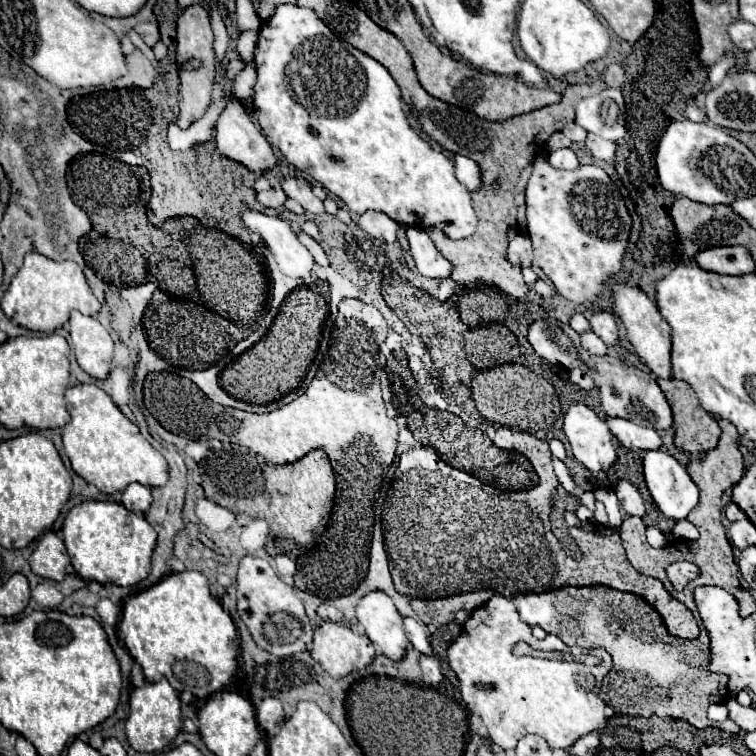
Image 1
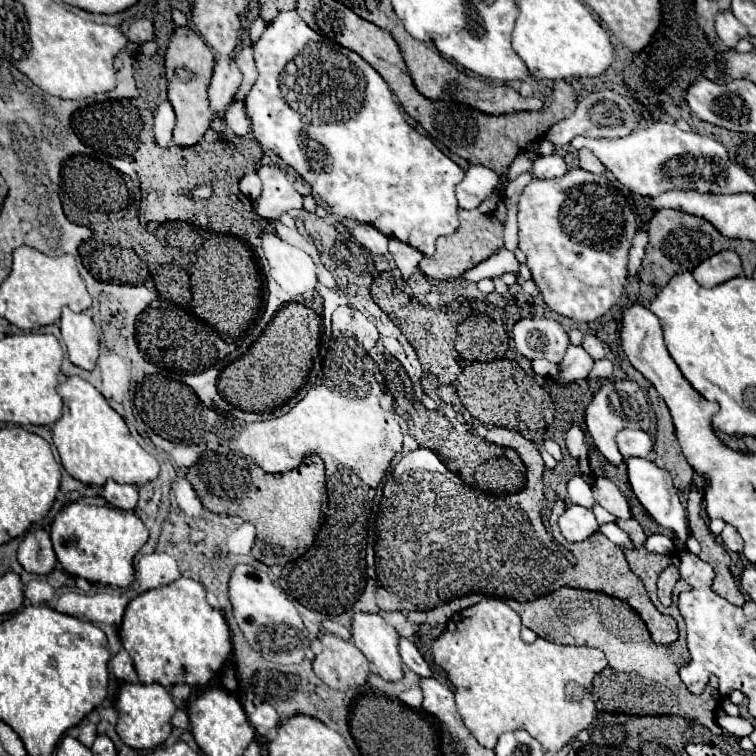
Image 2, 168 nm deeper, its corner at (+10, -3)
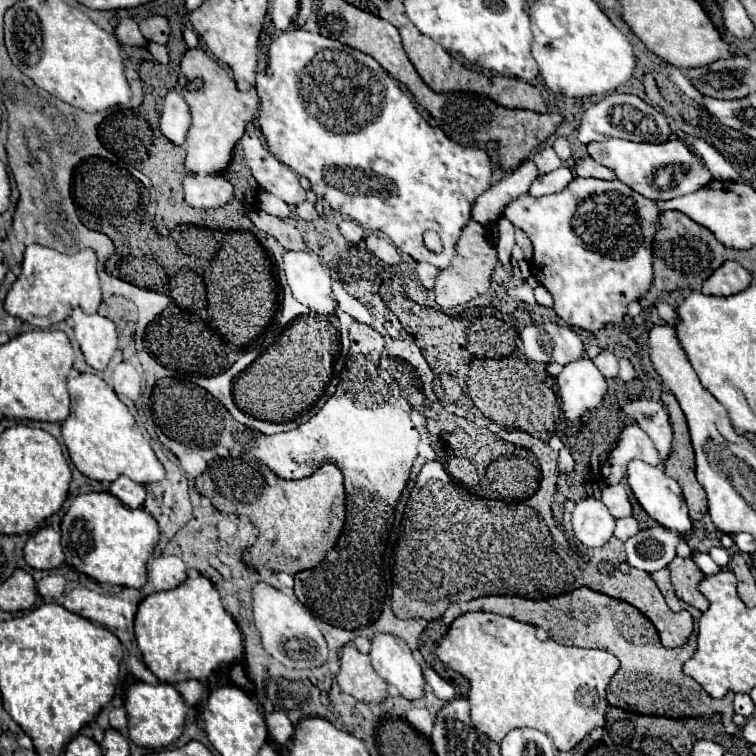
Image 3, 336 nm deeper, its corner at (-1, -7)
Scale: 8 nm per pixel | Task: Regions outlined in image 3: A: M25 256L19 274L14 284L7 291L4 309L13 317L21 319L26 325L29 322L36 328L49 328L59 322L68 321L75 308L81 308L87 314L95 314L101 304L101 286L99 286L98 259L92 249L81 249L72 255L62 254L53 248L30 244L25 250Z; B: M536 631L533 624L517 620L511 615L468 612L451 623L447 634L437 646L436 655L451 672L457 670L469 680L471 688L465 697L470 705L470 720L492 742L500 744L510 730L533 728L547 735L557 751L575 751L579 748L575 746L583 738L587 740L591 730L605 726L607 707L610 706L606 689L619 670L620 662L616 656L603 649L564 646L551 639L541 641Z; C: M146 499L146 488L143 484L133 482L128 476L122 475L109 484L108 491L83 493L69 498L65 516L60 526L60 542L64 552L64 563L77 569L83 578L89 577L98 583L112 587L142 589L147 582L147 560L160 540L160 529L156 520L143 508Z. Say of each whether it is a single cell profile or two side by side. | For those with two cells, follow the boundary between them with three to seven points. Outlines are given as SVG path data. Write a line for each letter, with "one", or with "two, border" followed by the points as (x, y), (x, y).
A: one
B: one
C: two, border (109, 490), (129, 507), (142, 507)

